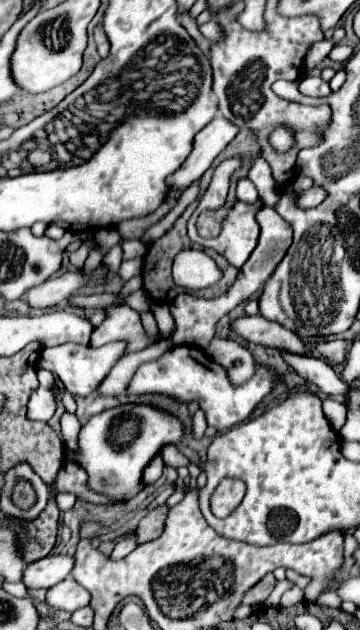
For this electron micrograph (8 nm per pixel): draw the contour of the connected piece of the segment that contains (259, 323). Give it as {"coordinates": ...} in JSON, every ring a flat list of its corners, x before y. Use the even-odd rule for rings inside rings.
{"coordinates":[[260,313,252,315,252,317,244,315,244,317,232,319,230,329,246,341,262,343,262,345,276,347,276,349,282,347,282,349,290,349,292,353,302,353,304,355,304,343,296,333,280,327,274,321,264,319]]}

